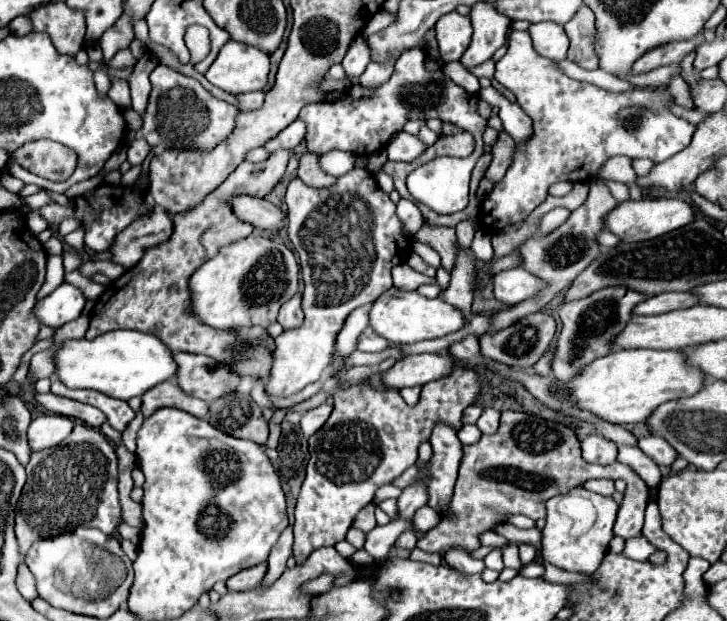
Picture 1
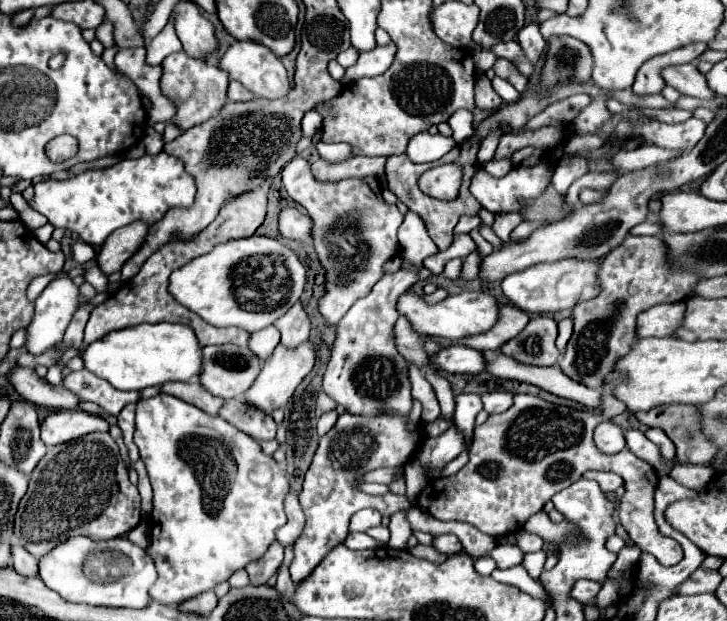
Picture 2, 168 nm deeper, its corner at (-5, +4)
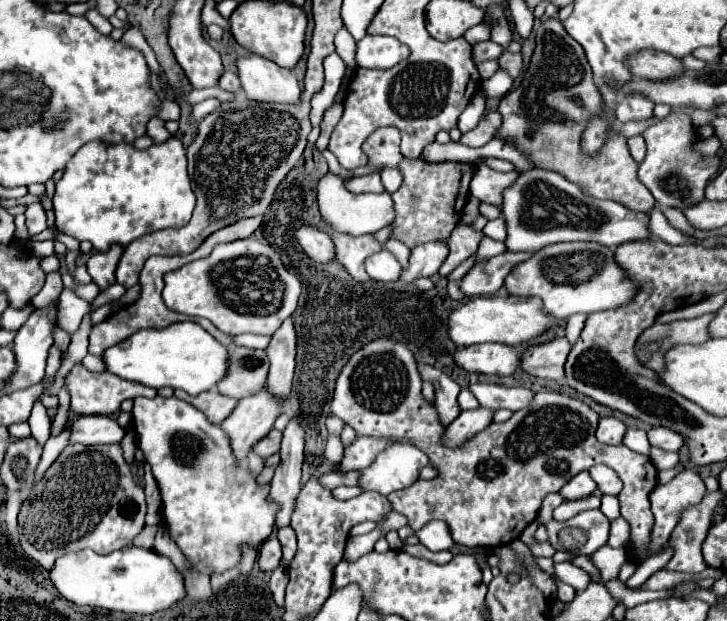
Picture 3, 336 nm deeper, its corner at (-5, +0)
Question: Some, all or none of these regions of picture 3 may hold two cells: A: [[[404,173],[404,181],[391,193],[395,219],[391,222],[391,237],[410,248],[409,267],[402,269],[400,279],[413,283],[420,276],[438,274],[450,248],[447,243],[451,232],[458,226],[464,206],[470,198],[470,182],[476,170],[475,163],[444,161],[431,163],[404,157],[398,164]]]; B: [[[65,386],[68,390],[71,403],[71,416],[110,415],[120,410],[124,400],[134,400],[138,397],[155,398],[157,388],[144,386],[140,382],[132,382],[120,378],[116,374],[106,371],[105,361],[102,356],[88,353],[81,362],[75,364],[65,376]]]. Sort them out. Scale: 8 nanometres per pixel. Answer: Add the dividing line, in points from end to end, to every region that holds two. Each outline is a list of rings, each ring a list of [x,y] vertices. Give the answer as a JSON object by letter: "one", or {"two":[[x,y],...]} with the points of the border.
{"A":{"two":[[446,242],[434,240],[432,242],[420,243],[411,249]]},"B":{"two":[[82,361],[91,371],[105,371]]}}

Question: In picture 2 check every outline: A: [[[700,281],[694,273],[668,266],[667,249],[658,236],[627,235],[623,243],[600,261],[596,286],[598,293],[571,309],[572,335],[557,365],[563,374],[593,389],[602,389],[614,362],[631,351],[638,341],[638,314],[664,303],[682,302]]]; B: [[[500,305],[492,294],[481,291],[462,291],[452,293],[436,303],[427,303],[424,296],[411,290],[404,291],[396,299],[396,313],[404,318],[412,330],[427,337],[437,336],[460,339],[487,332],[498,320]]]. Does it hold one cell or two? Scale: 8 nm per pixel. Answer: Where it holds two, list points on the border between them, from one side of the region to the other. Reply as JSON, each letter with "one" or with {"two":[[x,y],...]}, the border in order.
{"A":"one","B":"one"}

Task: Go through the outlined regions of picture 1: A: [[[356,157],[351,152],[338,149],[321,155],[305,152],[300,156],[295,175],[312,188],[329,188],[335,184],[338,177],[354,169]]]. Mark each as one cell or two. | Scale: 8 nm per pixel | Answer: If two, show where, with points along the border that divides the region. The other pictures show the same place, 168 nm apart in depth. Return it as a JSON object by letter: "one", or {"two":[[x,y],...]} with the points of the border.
{"A":{"two":[[319,155],[317,158],[319,167],[336,179]]}}

